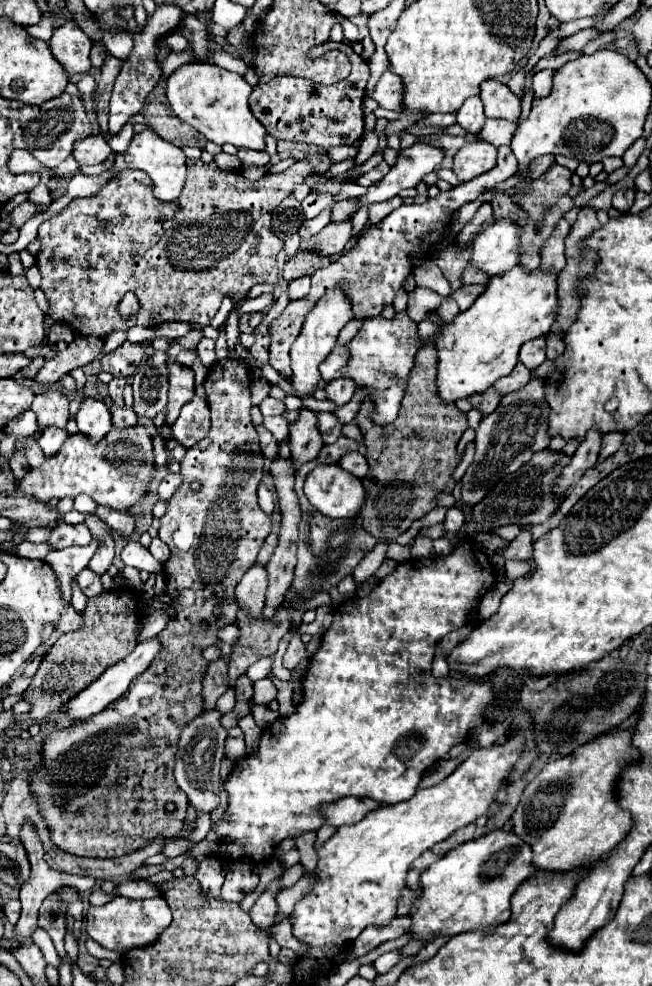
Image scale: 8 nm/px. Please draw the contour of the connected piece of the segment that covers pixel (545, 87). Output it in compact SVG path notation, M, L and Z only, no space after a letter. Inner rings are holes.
M544 69L534 73L532 85L534 85L534 99L542 99L550 93L552 89L552 79L554 79L554 69Z

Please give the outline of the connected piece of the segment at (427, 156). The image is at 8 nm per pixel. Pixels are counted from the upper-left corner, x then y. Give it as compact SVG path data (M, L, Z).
M422 141L402 149L396 165L384 175L382 181L368 187L368 193L360 197L360 205L386 201L398 195L402 189L416 187L424 175L440 167L442 159L444 159L444 149Z

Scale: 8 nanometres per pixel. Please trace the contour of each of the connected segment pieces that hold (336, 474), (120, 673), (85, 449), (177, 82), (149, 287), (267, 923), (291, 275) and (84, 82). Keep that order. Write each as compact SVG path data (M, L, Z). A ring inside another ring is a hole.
M318 465L304 483L308 501L328 517L354 517L364 501L360 479L344 473L340 465Z
M154 635L154 637L150 637L150 639L142 641L142 643L138 643L136 649L134 649L128 657L124 657L124 661L118 661L116 665L112 665L110 669L106 669L92 685L88 685L88 689L80 691L80 695L76 695L72 701L68 701L68 715L70 715L70 719L88 719L88 717L92 717L92 715L104 711L104 709L106 709L110 703L114 703L116 699L120 699L120 697L128 691L130 683L132 683L140 673L144 673L144 671L150 667L150 663L152 663L154 657L160 653L160 649L162 649L162 645L160 645L158 635Z
M134 425L132 429L112 427L108 437L104 437L104 441L96 441L96 445L92 445L84 433L74 433L66 437L56 457L46 457L40 467L28 469L28 473L16 481L16 487L44 503L50 499L76 497L86 493L98 505L130 509L136 501L148 495L148 485L154 471L152 459L152 437L144 425Z
M186 63L178 67L166 83L166 97L176 117L184 123L192 125L200 131L208 141L218 145L232 143L234 147L248 147L248 149L264 149L264 125L252 115L248 97L252 87L244 81L242 75L226 71L214 63Z
M192 165L192 167L188 167L186 183L184 183L184 189L182 189L180 197L174 199L172 203L164 203L164 201L160 201L160 199L154 197L152 179L144 171L126 169L126 171L118 173L112 181L108 181L96 195L82 197L82 199L72 199L70 205L64 207L60 215L44 221L38 227L38 239L42 241L42 249L38 253L38 269L42 273L42 285L40 287L46 293L46 297L50 299L50 317L54 321L68 323L80 335L96 335L96 337L102 337L102 339L108 337L114 331L128 331L134 325L140 325L140 327L158 327L164 321L182 321L182 323L188 323L188 325L194 323L194 325L200 325L200 327L210 325L210 319L218 311L220 301L222 301L224 295L232 293L236 299L240 299L240 297L244 297L248 293L248 289L252 285L256 285L256 283L276 283L278 277L280 277L278 275L278 261L276 261L276 257L282 251L284 241L272 233L270 221L272 221L272 211L276 209L276 205L284 197L288 197L292 193L292 189L294 189L292 181L288 181L288 177L284 177L284 173L288 173L288 171L282 171L282 173L266 173L258 181L250 181L240 171L224 171L220 167L208 167L208 165L196 167L196 165ZM192 221L196 221L196 233L200 233L200 245L208 245L208 257L196 257L196 265L182 265L180 259L178 259L176 229L184 229L184 225L192 225ZM126 291L134 291L136 297L138 297L138 301L140 301L140 313L136 317L128 319L128 321L124 321L120 317L120 313L116 311L116 303L124 297Z
M274 879L266 891L258 897L258 901L252 905L250 909L250 917L252 921L260 927L260 929L268 929L274 925L276 919L276 911L278 911L278 903L276 903L276 895L280 891L280 879Z
M302 251L302 253L296 253L286 265L284 265L284 271L282 271L282 277L286 281L292 281L296 277L304 277L304 275L314 275L318 269L326 267L332 259L330 257L322 257L320 253L316 251Z
M83 74L77 83L77 87L81 93L81 99L83 101L87 116L93 126L92 134L98 135L100 133L100 127L97 121L97 113L94 109L95 102L92 99L92 95L95 90L95 80L89 74Z

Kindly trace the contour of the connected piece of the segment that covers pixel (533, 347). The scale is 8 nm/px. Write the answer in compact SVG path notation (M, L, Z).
M536 337L532 341L526 341L520 349L520 361L534 371L538 365L542 365L546 359L546 337Z

